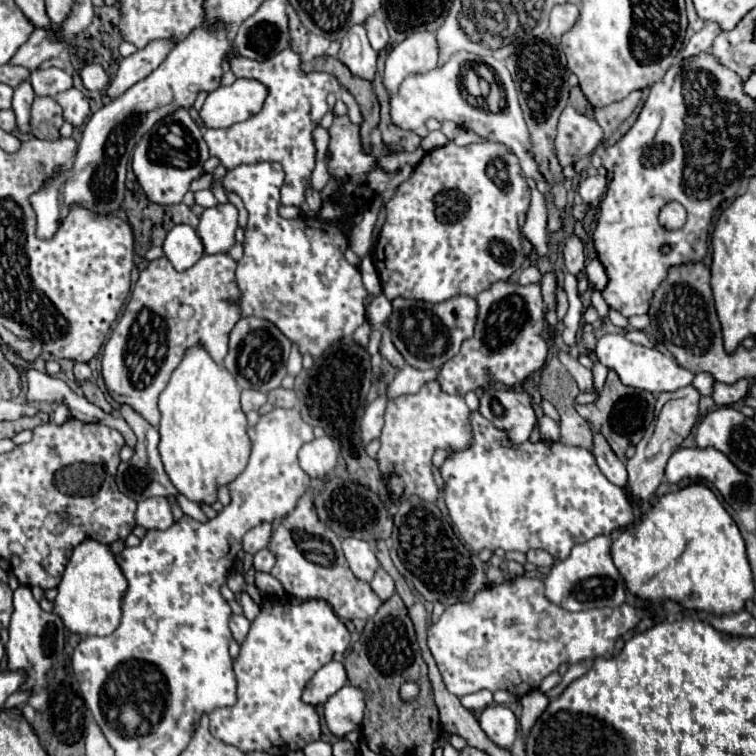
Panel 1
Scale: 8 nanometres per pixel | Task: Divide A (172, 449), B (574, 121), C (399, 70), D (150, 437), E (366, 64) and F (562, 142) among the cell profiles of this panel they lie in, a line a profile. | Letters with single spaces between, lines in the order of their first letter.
A
B F
C
D
E

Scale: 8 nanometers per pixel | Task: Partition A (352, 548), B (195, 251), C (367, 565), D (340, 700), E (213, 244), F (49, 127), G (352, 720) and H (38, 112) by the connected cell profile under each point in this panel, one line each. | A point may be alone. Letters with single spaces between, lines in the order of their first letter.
A C
B
D G
E
F H

